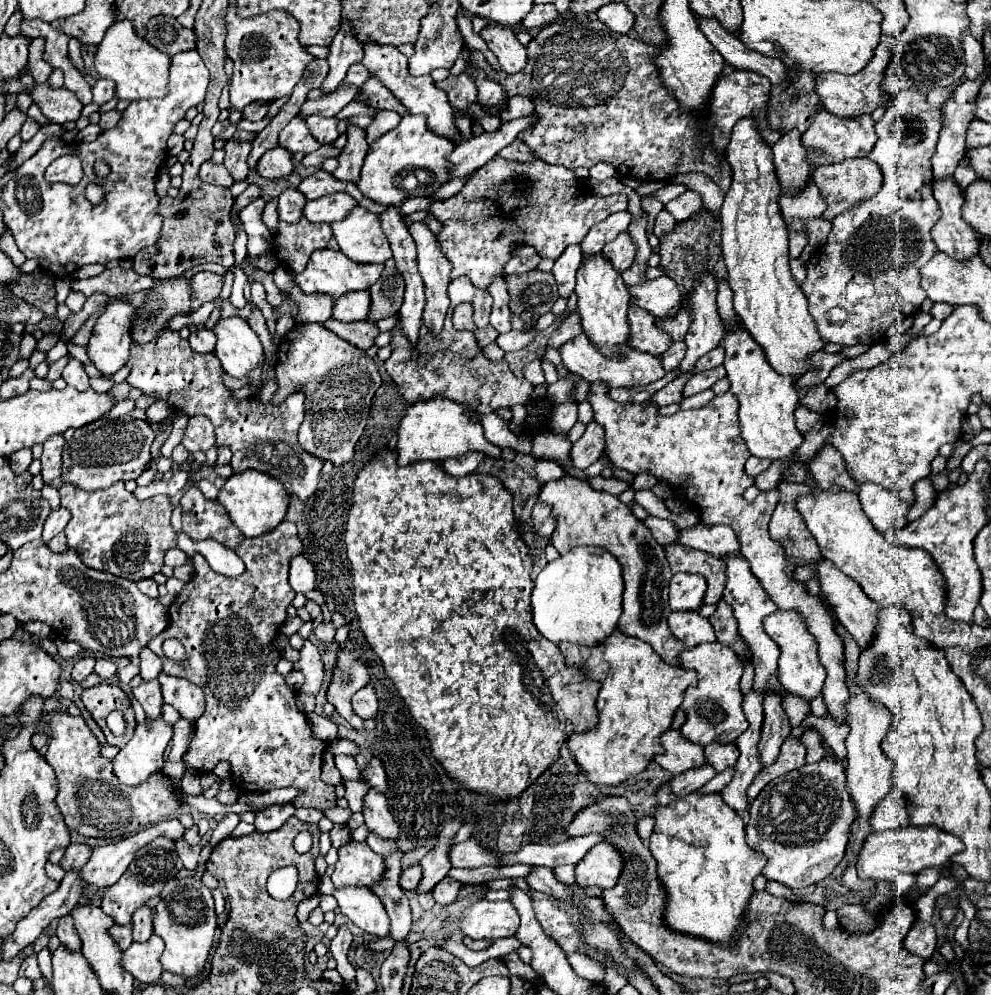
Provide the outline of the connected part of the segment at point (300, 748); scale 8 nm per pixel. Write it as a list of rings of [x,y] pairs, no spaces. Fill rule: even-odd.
[[[191,486],[181,498],[181,514],[183,514],[183,532],[193,540],[217,540],[219,544],[233,550],[243,562],[245,572],[237,578],[227,578],[211,570],[207,560],[201,554],[195,554],[191,564],[195,566],[195,576],[185,588],[175,596],[169,616],[171,624],[153,638],[147,646],[163,658],[163,672],[177,678],[187,678],[189,682],[197,684],[205,692],[205,712],[201,718],[195,720],[195,734],[193,740],[183,754],[183,762],[187,768],[197,772],[211,772],[217,762],[229,760],[233,766],[233,782],[239,790],[247,792],[267,792],[275,788],[301,788],[307,794],[295,798],[295,806],[311,806],[311,808],[329,808],[335,806],[335,788],[321,780],[321,762],[325,744],[315,740],[307,722],[307,716],[297,710],[295,706],[295,690],[285,684],[285,678],[277,674],[275,666],[281,660],[279,650],[273,646],[273,640],[287,618],[287,606],[293,602],[295,592],[287,582],[289,562],[293,556],[301,554],[301,540],[297,538],[297,528],[293,522],[283,520],[275,530],[261,534],[259,538],[245,538],[241,530],[231,522],[225,508],[215,502],[207,500],[197,486]],[[167,638],[177,638],[187,650],[187,668],[177,666],[169,658],[165,658],[161,646]]]

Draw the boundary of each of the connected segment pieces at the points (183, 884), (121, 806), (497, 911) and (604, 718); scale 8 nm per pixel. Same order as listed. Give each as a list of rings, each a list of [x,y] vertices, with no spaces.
[[[173,876],[165,882],[161,902],[153,908],[153,932],[165,942],[165,952],[161,954],[163,970],[191,978],[205,968],[215,934],[215,910],[211,890],[201,882],[201,878]]]
[[[55,712],[51,714],[49,728],[51,738],[45,760],[55,770],[59,782],[55,802],[69,830],[87,838],[123,838],[169,818],[183,804],[163,772],[155,772],[137,788],[123,786],[111,770],[111,760],[99,754],[99,742],[81,716]]]
[[[481,900],[463,912],[461,930],[465,932],[465,936],[473,940],[479,938],[497,940],[497,938],[515,936],[517,924],[519,916],[511,902]]]
[[[619,630],[603,646],[577,648],[573,644],[561,644],[559,650],[567,666],[583,668],[587,676],[601,682],[597,696],[599,726],[585,734],[571,734],[567,748],[591,784],[621,786],[643,772],[657,754],[665,752],[661,736],[671,728],[675,710],[681,706],[685,690],[695,684],[697,676],[693,670],[665,664],[649,644],[625,636]]]

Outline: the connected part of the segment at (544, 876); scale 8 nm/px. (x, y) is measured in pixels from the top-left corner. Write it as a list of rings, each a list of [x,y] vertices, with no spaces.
[[[535,866],[533,872],[525,880],[537,892],[545,892],[557,900],[573,900],[573,892],[563,882],[557,882],[553,870],[549,870],[549,868]]]

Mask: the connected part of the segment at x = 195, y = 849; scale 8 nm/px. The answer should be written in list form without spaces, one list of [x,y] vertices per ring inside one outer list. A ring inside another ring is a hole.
[[[175,840],[175,848],[177,848],[177,854],[179,854],[183,866],[185,866],[187,870],[195,870],[197,860],[199,860],[199,852],[201,852],[203,846],[199,846],[199,844],[191,846],[191,844],[187,844],[185,840]]]

